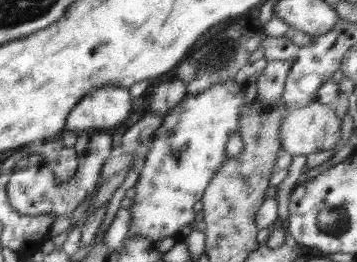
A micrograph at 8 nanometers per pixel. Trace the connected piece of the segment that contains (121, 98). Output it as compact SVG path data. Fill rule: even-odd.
M103 84L91 88L65 120L65 130L100 129L115 130L131 113L129 88L119 84Z

